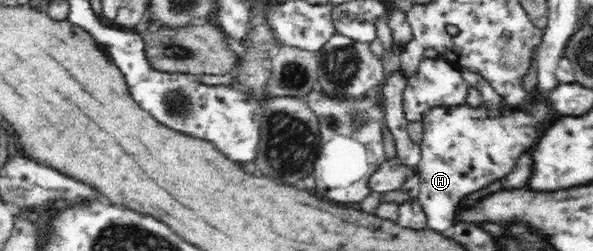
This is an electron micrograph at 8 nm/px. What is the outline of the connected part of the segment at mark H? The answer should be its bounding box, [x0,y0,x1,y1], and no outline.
[417,99,549,231]

